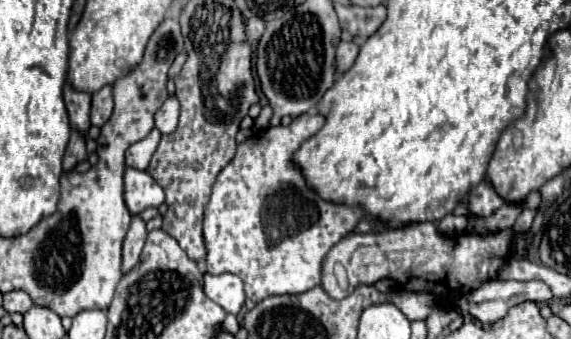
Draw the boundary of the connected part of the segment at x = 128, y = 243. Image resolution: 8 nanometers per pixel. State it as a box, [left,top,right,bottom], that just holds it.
[123,215,147,273]

